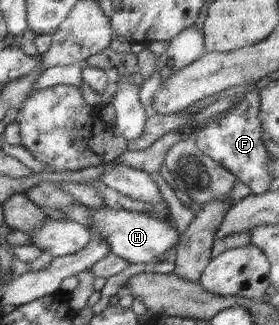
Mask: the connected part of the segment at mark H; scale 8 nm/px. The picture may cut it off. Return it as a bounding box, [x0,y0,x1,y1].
[90,204,183,269]

